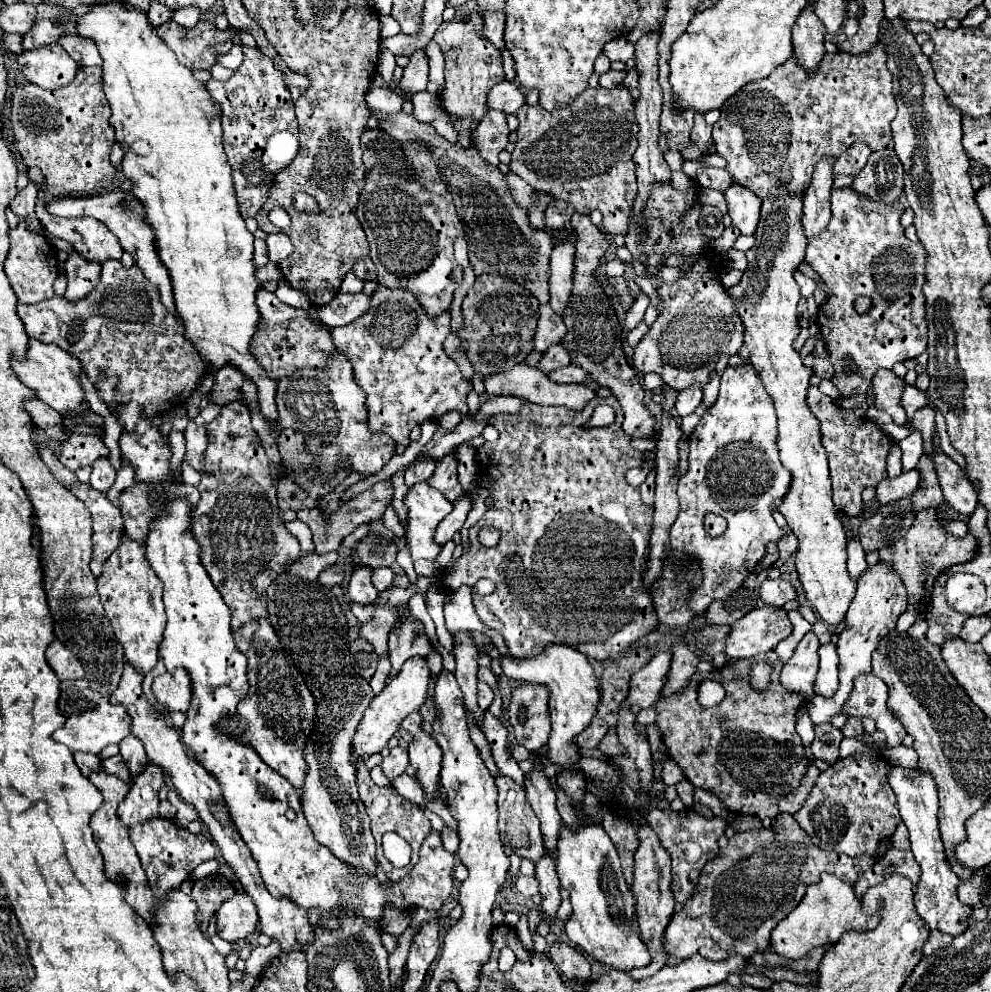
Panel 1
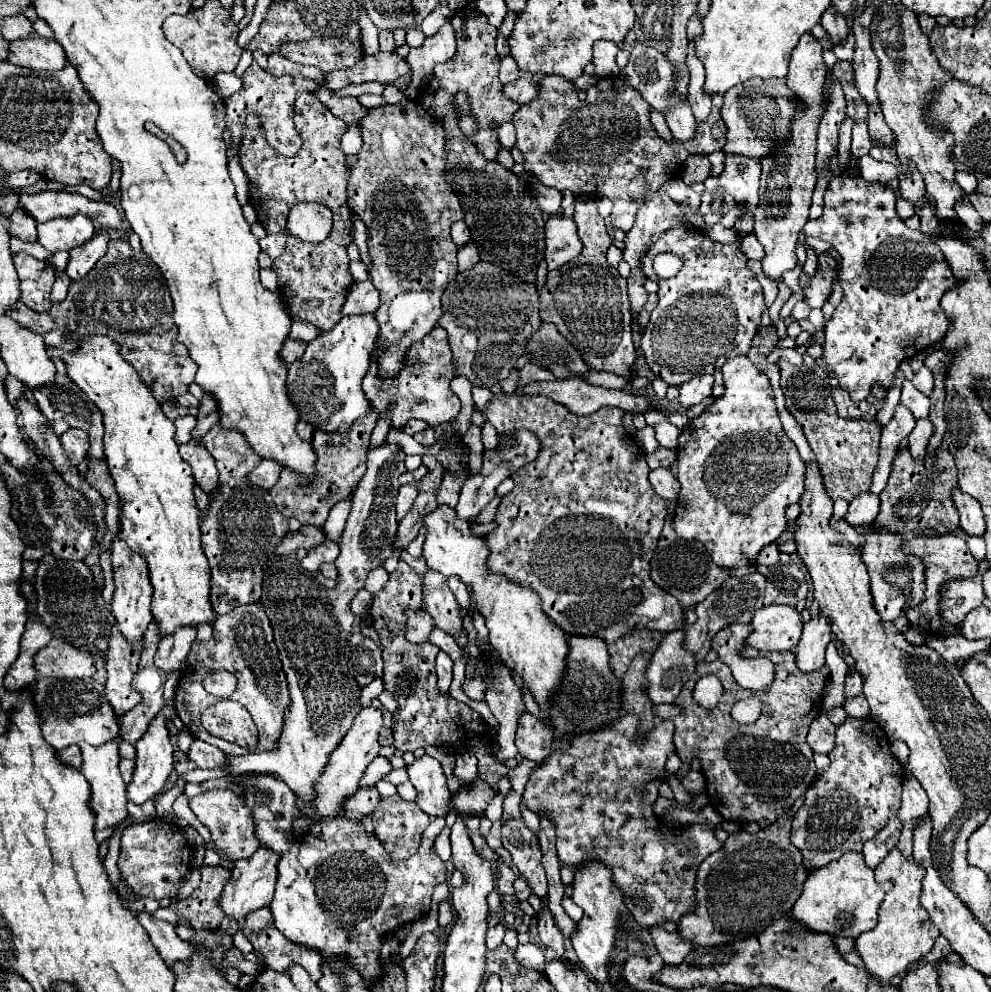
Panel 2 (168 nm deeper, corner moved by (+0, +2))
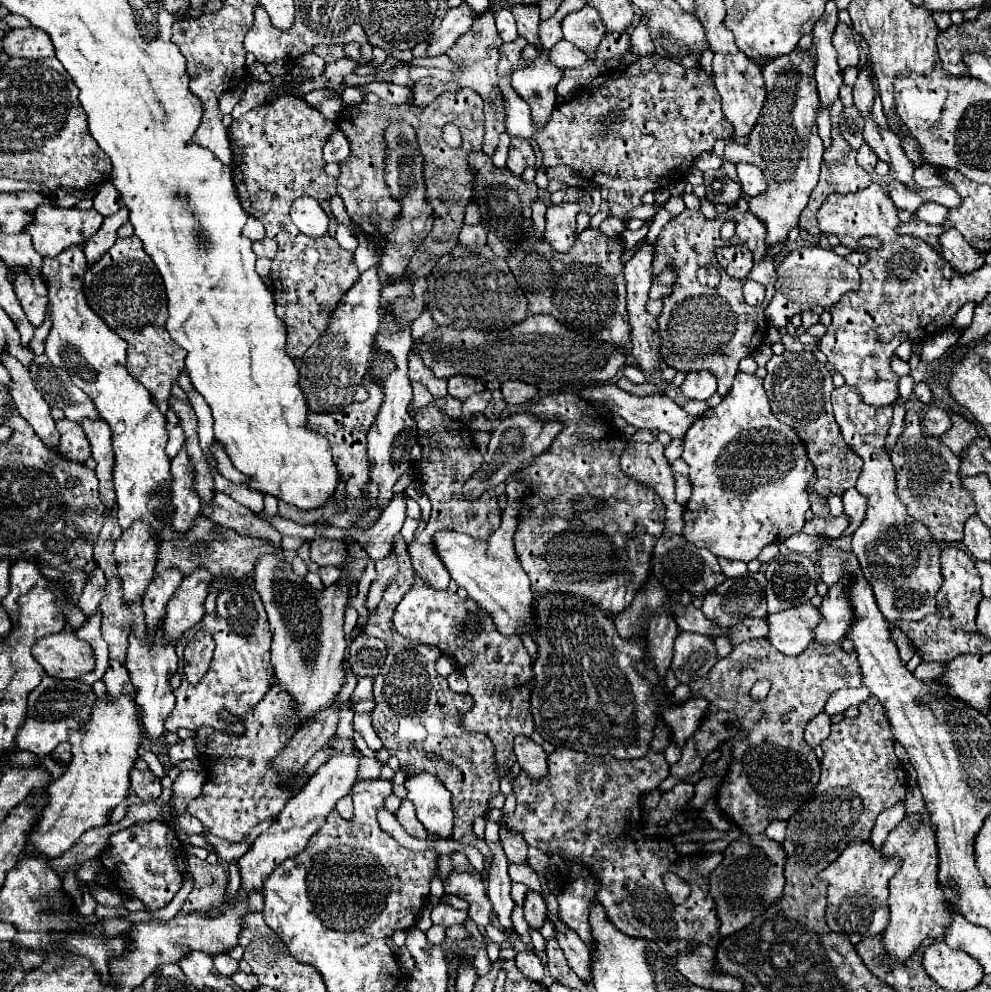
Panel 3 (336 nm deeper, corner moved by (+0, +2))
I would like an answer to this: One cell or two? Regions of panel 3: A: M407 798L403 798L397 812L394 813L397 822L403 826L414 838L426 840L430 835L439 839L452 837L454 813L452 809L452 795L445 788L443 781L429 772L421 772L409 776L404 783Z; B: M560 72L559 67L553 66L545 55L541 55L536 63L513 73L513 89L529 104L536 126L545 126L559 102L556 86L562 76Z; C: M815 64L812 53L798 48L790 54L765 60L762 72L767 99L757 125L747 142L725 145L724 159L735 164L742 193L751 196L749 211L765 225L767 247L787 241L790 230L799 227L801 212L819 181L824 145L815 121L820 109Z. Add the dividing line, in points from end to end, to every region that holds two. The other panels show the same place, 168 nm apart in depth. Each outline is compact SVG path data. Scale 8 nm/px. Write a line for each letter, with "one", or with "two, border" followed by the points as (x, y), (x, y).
A: two, border (406, 798), (412, 803), (415, 808), (416, 817), (429, 835)
B: one
C: two, border (735, 165), (739, 161), (746, 161), (756, 165), (762, 172), (766, 187), (751, 197)

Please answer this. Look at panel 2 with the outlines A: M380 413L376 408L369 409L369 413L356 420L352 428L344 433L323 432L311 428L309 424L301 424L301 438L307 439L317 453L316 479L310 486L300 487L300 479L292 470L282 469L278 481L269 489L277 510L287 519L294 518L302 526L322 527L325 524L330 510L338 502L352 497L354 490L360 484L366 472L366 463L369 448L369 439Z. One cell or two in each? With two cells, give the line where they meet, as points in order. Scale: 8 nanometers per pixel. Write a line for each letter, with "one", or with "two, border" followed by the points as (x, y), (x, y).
A: one

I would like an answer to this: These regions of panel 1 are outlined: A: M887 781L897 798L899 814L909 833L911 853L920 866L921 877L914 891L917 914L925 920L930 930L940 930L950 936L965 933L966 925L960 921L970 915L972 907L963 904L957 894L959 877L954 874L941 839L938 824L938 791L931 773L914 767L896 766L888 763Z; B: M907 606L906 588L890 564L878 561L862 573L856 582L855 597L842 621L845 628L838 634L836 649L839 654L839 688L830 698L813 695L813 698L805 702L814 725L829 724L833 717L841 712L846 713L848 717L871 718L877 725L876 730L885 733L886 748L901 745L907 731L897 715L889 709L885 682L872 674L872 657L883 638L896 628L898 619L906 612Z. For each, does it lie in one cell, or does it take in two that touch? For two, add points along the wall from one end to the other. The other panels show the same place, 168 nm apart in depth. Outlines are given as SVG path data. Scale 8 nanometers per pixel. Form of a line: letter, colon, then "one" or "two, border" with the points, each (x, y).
A: one
B: two, border (871, 673), (860, 674), (853, 681), (852, 689), (842, 707), (843, 711)

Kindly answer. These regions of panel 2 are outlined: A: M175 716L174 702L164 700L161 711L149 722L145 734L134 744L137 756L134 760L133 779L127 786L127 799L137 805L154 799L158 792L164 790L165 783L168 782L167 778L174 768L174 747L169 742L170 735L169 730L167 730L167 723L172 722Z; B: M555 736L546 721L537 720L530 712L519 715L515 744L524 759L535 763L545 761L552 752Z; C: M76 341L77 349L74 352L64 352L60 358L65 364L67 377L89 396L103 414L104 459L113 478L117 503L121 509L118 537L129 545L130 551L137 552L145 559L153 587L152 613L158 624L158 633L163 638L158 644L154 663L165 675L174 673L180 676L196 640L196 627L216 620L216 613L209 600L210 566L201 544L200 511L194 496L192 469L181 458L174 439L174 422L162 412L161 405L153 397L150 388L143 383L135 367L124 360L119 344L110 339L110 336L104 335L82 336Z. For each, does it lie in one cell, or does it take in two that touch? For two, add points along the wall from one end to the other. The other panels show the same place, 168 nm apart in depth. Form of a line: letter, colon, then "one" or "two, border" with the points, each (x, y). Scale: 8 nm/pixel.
A: one
B: one
C: two, border (195, 627), (182, 626), (162, 637)

